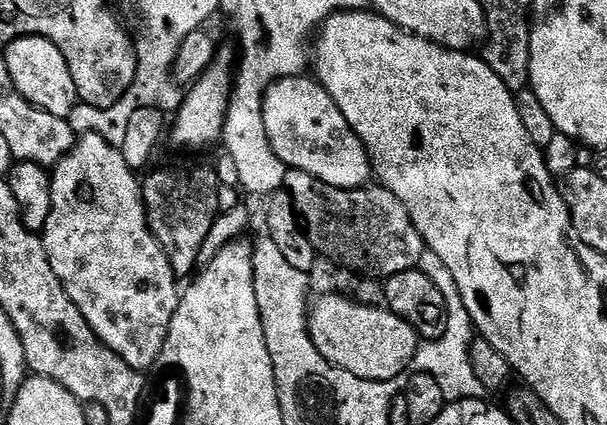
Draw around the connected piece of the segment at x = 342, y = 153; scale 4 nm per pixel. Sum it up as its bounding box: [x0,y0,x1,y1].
[264,76,373,189]

